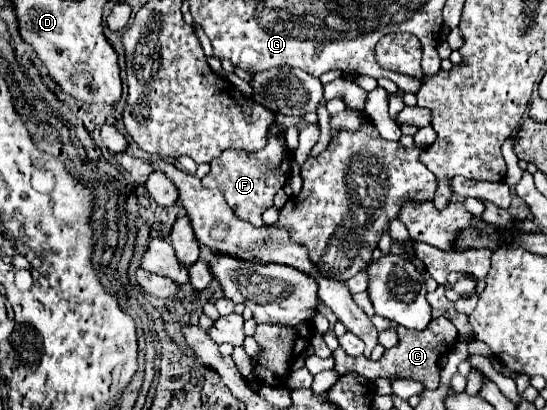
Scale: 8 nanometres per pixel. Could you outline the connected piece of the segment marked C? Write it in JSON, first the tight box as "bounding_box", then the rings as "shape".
{"bounding_box":[334,317,458,388],"shape":[[[445,317],[434,318],[426,330],[418,332],[418,330],[408,330],[408,328],[398,328],[396,330],[398,336],[400,336],[400,344],[386,350],[382,354],[382,358],[378,361],[373,361],[366,356],[358,356],[358,358],[350,358],[342,352],[342,348],[338,346],[334,350],[334,360],[336,360],[336,366],[334,370],[338,374],[346,374],[346,372],[356,372],[356,374],[362,374],[364,378],[368,380],[376,380],[376,378],[384,378],[384,376],[394,376],[394,374],[400,374],[402,378],[416,378],[420,382],[424,382],[426,388],[438,388],[440,384],[440,368],[438,368],[438,358],[442,354],[448,354],[454,344],[456,344],[456,338],[458,338],[458,330],[454,328],[454,324]]]}

